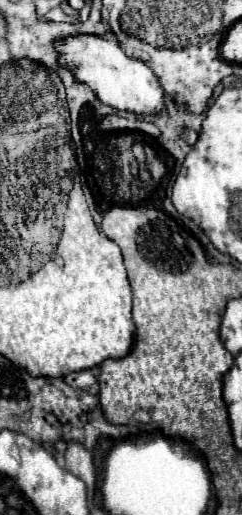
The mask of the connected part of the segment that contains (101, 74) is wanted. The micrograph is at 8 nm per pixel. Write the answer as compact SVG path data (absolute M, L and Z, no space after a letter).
M113 33L69 35L63 39L55 39L53 49L57 53L59 65L71 69L75 81L87 85L101 103L105 103L113 109L143 113L143 115L155 115L163 109L165 93L163 93L157 77L151 73L151 69L147 65L143 65L137 59L127 57L119 49Z

